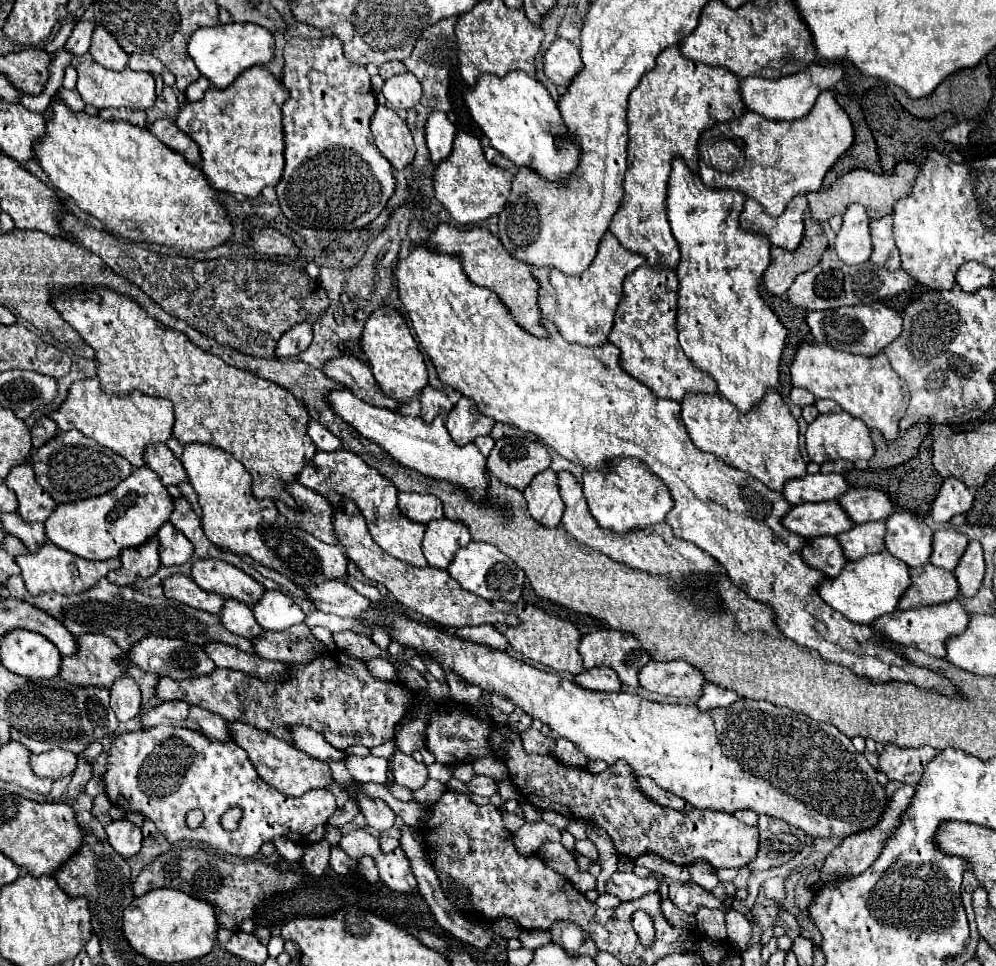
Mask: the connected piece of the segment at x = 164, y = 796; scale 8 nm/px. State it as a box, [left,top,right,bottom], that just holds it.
[104,725,336,857]

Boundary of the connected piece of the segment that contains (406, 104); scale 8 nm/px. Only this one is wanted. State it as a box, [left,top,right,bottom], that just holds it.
[382,73,422,109]

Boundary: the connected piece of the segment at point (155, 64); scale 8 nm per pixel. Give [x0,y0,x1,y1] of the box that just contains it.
[128,53,174,85]

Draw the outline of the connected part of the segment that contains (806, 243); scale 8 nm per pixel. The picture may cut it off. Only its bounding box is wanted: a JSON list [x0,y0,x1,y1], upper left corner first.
[764,215,828,297]

